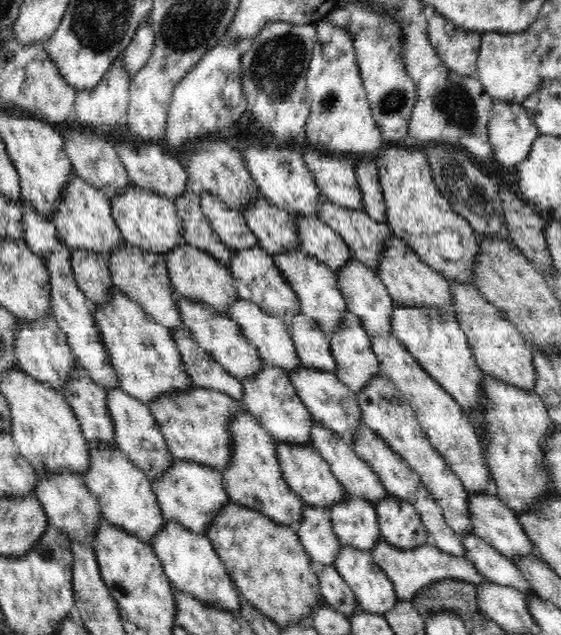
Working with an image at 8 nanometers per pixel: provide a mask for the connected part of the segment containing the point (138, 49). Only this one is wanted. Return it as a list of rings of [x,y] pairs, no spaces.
[[[148,21],[139,23],[138,31],[131,40],[131,43],[124,49],[121,57],[123,58],[124,68],[131,79],[135,77],[137,71],[149,61],[149,57],[154,47],[154,32]]]

